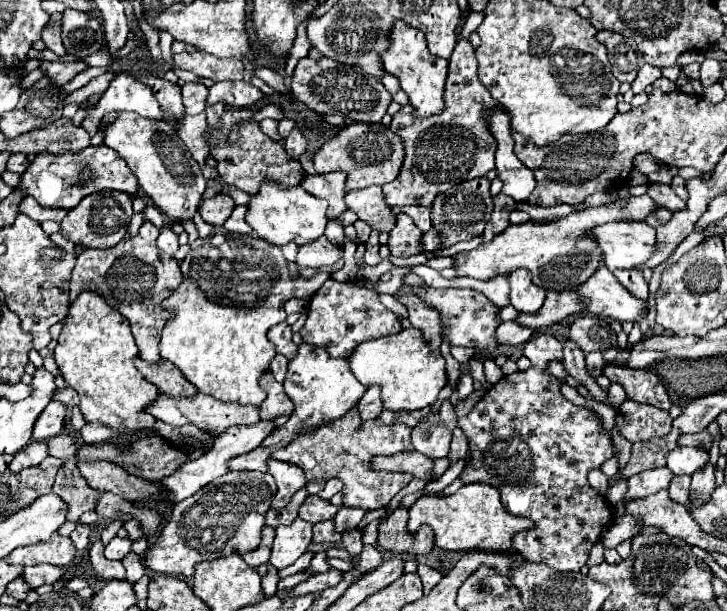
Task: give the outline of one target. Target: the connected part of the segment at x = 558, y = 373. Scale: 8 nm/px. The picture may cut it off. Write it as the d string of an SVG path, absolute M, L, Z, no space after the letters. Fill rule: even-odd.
M553 361L549 365L549 371L552 375L564 379L567 384L571 384L571 386L579 386L579 382L575 380L575 378L571 378L569 374L567 374L564 365L561 362Z

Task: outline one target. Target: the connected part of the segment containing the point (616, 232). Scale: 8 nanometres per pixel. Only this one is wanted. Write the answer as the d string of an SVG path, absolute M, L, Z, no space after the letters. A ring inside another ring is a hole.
M609 222L603 226L597 226L591 230L591 236L599 244L603 264L615 272L619 268L633 268L637 264L643 264L651 258L653 244L655 244L655 228L647 222Z

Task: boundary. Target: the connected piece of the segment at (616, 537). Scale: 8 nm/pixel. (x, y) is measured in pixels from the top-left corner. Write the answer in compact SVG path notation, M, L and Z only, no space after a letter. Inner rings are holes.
M617 516L615 520L617 522L613 522L611 528L607 530L607 536L601 538L603 548L615 548L619 542L631 540L637 534L637 530L643 526L641 520L635 520L631 516Z

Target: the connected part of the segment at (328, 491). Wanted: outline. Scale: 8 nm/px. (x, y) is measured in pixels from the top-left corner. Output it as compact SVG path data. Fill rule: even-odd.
M331 478L331 480L327 480L327 484L325 484L325 488L319 492L319 496L325 498L325 500L329 500L333 494L337 494L337 492L341 492L341 490L343 490L343 482L341 482L339 478Z

